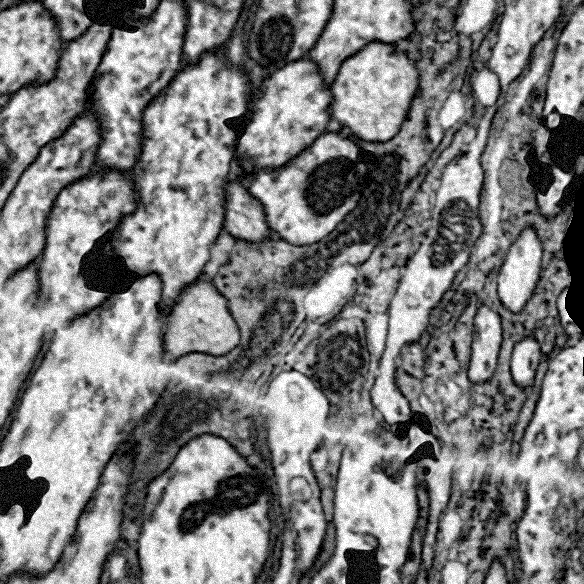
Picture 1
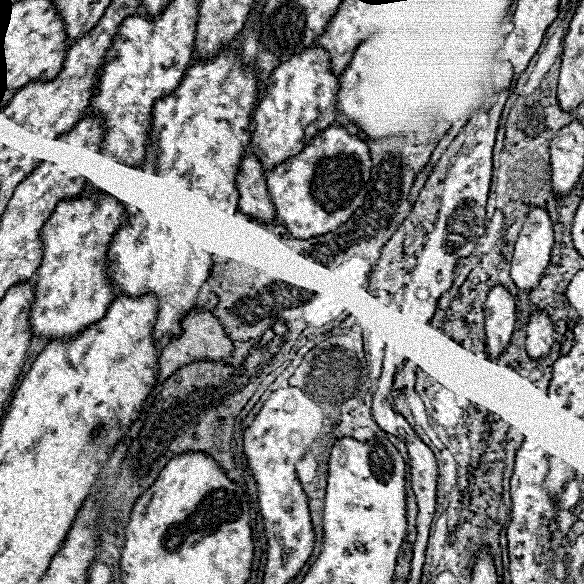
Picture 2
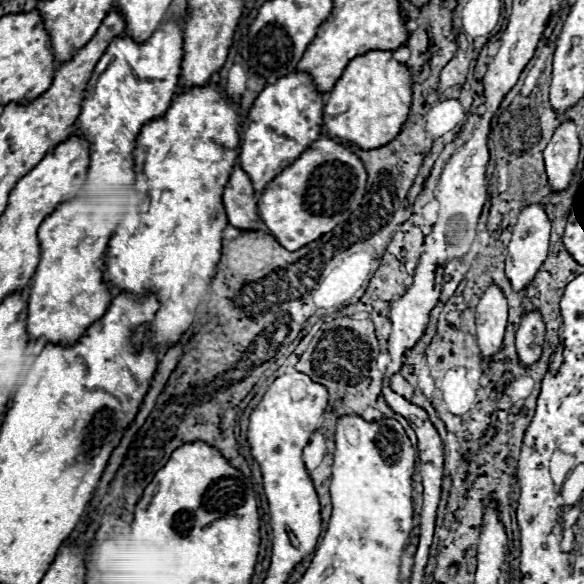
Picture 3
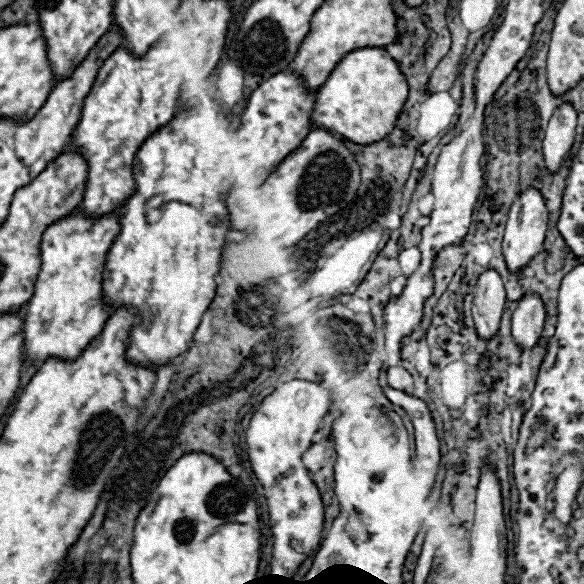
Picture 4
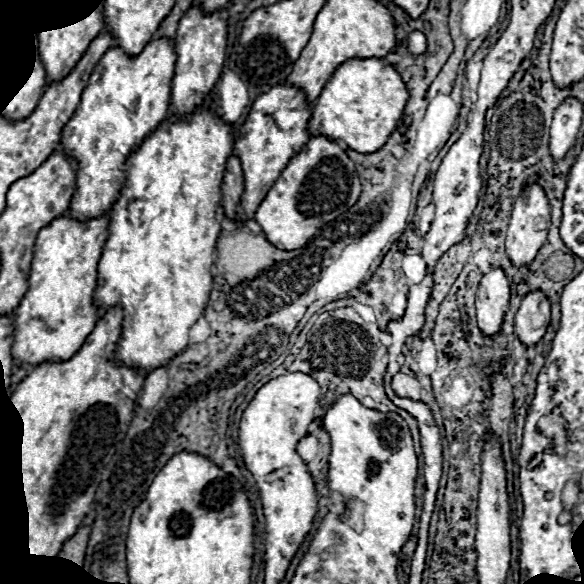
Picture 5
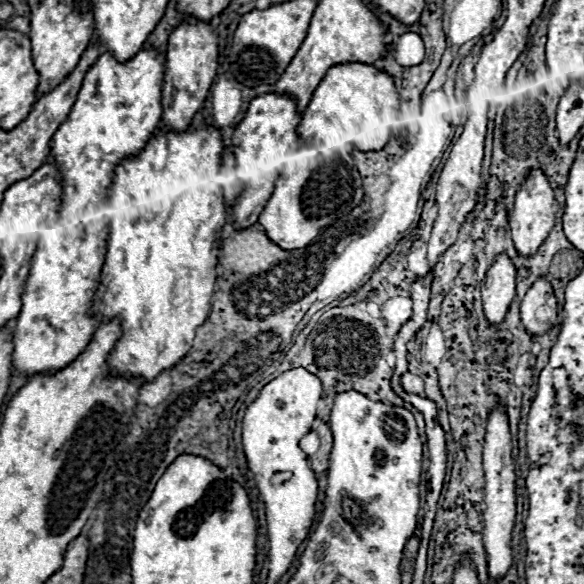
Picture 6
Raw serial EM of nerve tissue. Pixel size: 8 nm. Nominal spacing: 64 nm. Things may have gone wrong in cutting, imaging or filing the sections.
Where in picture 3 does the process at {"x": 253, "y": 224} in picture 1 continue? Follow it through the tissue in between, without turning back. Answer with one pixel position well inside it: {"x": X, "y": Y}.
{"x": 240, "y": 201}

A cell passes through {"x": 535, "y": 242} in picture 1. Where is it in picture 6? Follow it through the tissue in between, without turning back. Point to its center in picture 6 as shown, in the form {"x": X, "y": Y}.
{"x": 533, "y": 217}

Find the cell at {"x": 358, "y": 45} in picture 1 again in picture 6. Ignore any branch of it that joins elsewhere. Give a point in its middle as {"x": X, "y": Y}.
{"x": 342, "y": 31}

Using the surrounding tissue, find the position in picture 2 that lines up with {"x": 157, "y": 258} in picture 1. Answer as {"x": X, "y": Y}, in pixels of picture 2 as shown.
{"x": 155, "y": 272}

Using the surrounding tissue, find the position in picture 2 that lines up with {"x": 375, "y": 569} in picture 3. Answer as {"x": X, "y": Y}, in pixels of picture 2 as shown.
{"x": 370, "y": 578}

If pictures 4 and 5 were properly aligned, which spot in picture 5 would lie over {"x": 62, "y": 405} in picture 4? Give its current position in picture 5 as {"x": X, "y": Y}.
{"x": 59, "y": 399}

